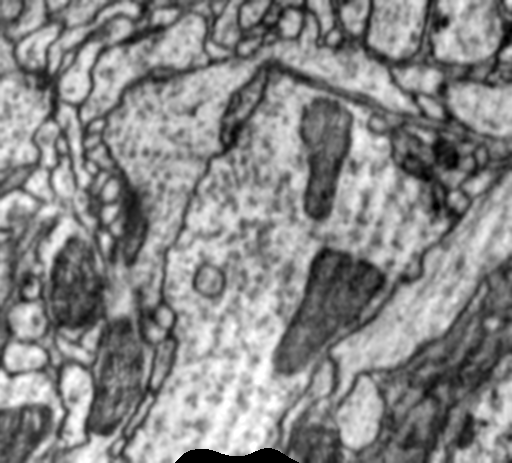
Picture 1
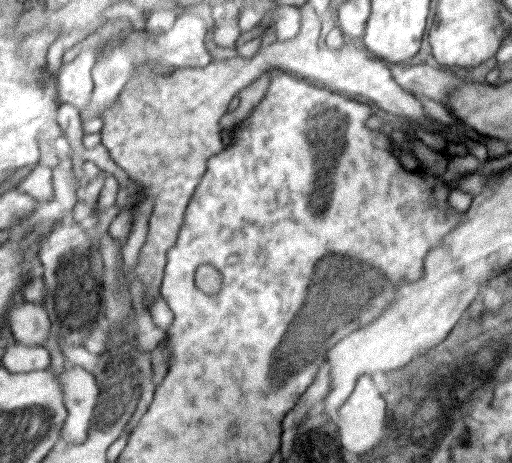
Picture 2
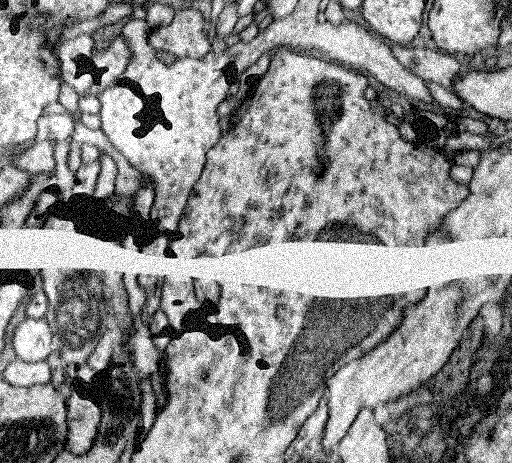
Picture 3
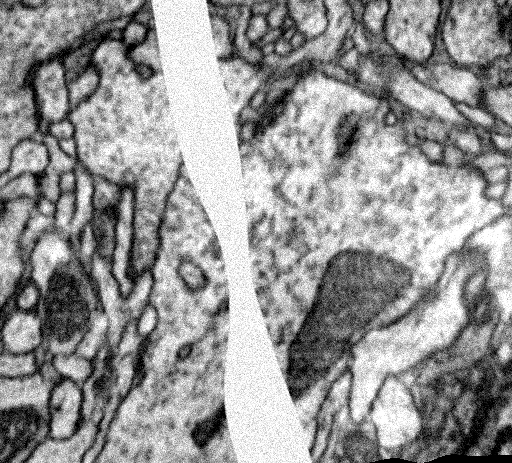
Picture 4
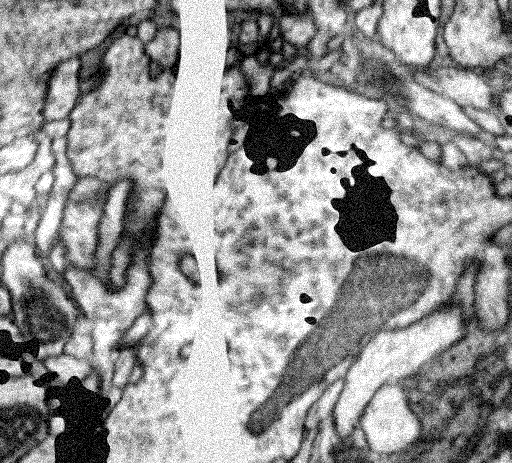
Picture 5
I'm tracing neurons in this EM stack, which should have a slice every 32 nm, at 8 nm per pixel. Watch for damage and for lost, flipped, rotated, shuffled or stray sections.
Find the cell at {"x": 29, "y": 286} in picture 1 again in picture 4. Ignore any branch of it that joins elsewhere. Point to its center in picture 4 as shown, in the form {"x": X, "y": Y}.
{"x": 27, "y": 300}

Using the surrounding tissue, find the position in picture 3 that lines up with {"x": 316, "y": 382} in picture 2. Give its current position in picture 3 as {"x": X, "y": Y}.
{"x": 317, "y": 412}

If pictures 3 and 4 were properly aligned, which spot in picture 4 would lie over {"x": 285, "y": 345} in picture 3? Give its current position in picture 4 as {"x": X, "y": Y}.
{"x": 302, "y": 316}

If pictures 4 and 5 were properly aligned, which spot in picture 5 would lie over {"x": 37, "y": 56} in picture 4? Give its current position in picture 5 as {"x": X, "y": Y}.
{"x": 60, "y": 51}

